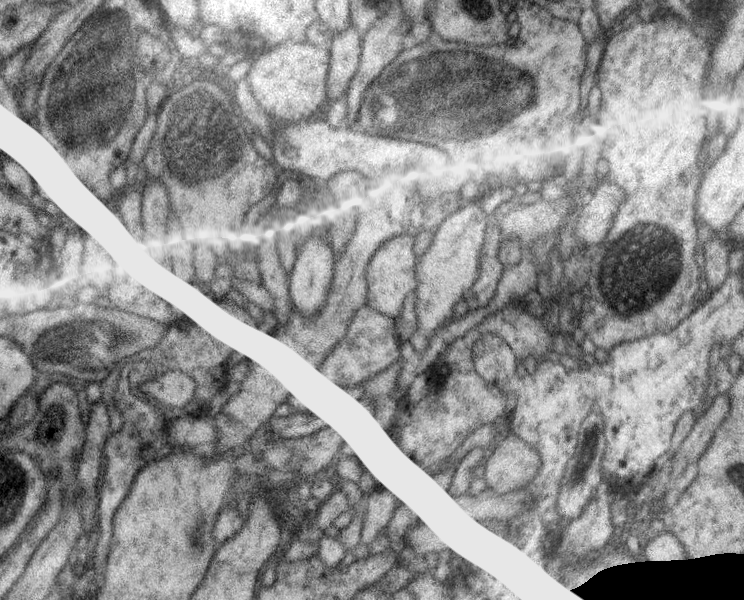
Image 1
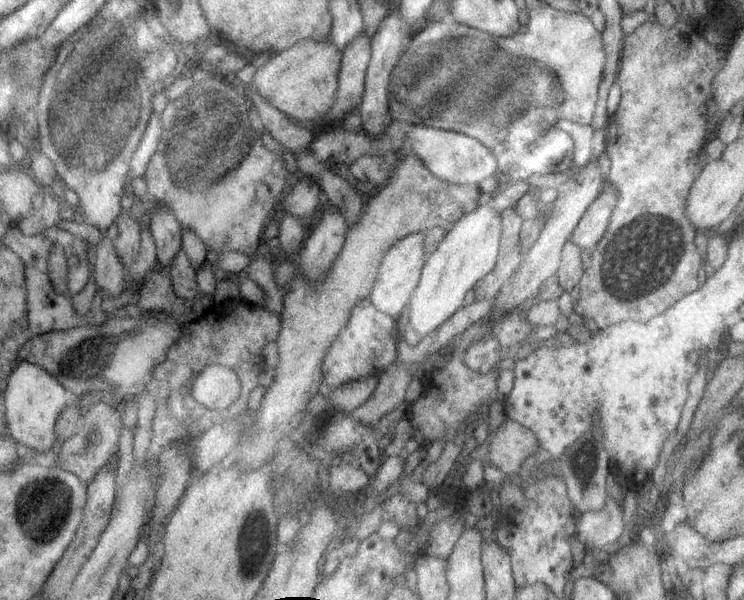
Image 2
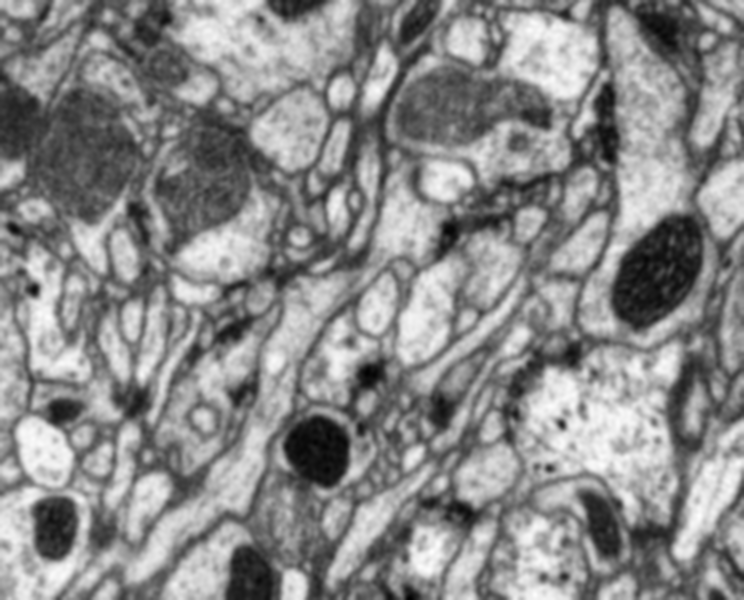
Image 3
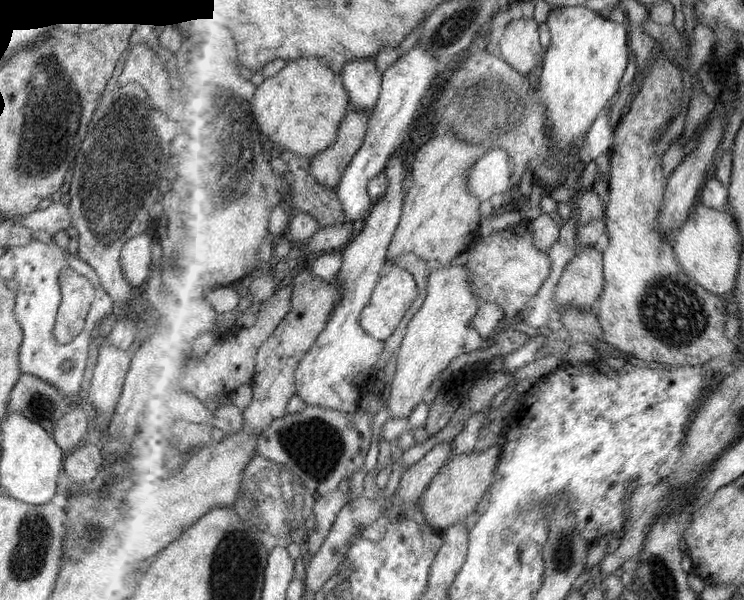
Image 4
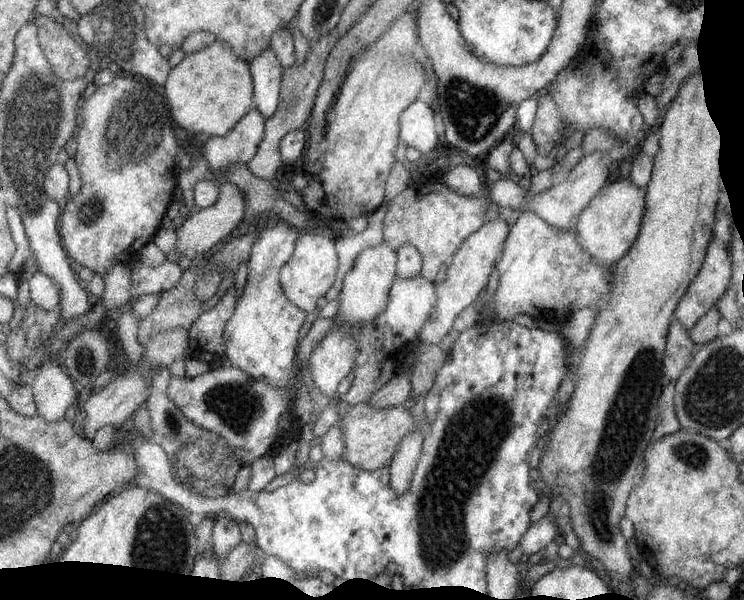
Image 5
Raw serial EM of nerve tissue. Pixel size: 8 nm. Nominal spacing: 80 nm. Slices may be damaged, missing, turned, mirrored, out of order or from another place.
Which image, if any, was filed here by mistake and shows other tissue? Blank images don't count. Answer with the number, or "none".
none

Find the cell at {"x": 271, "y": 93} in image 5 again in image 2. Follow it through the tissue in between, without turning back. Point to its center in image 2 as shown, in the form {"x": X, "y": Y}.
{"x": 348, "y": 21}

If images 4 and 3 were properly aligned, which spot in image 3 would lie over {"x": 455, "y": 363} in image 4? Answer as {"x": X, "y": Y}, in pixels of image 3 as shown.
{"x": 446, "y": 362}

